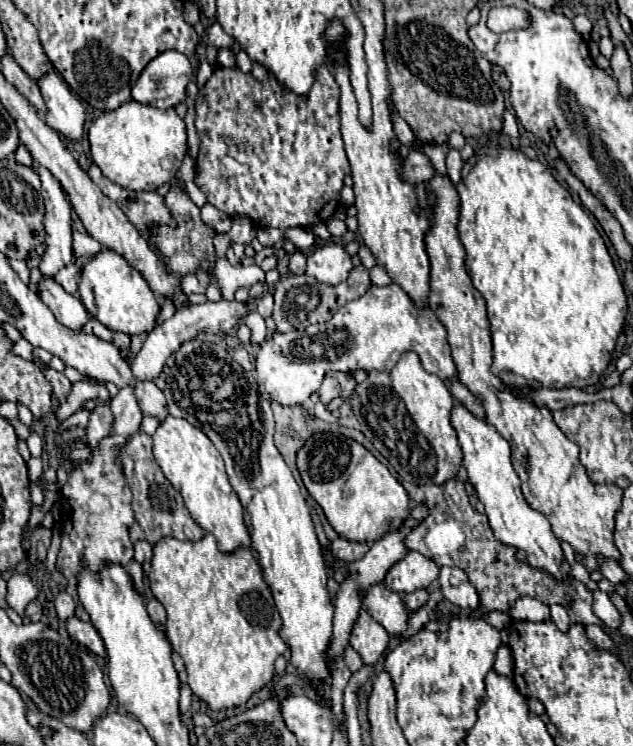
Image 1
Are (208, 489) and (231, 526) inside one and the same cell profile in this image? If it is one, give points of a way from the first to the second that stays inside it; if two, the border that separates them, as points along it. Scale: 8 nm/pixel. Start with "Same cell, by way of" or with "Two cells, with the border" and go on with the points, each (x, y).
Same cell, by way of (217, 506)

